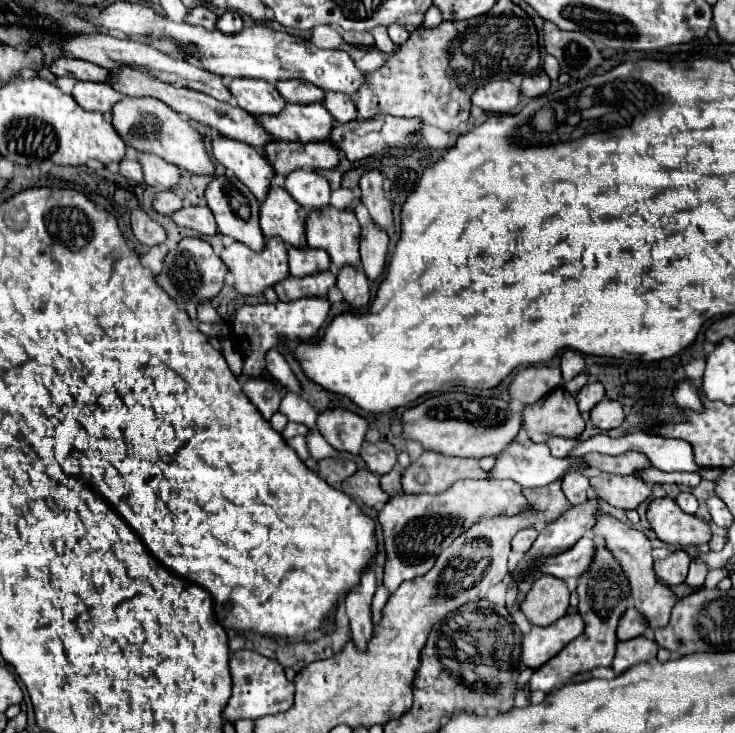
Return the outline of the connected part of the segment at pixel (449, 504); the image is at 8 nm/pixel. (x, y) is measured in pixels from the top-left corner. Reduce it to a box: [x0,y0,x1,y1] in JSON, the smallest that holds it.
[378,480,528,592]

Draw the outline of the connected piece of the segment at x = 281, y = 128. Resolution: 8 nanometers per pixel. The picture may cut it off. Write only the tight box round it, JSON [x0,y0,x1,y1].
[258,104,334,142]

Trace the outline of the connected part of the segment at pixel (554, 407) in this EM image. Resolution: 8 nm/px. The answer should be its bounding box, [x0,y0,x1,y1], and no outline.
[522,386,584,442]

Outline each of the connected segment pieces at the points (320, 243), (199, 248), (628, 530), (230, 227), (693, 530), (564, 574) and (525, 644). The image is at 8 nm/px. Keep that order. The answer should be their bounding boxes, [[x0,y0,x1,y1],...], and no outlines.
[[306,206,360,268],[156,238,228,308],[592,512,678,630],[206,176,266,252],[646,498,710,546],[540,538,594,578],[522,612,584,668]]

